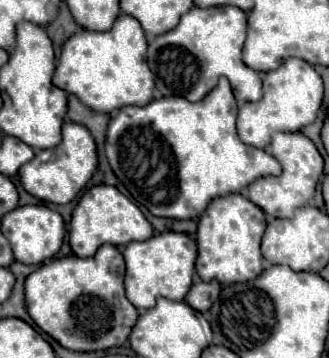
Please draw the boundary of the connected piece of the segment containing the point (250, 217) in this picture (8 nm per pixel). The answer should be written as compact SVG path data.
M227 194L213 198L209 208L199 218L197 248L199 256L195 262L201 280L217 280L219 284L237 284L255 280L263 272L261 238L265 232L265 214L249 198L241 194Z

